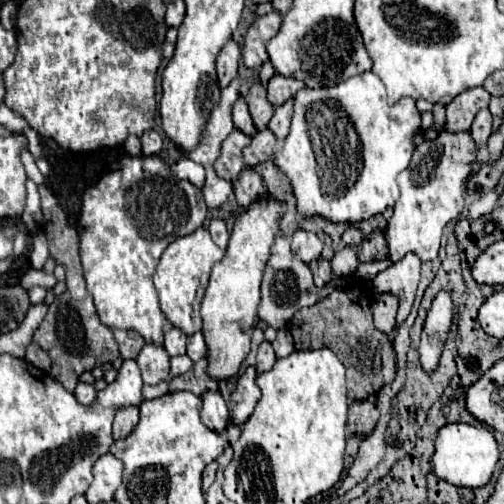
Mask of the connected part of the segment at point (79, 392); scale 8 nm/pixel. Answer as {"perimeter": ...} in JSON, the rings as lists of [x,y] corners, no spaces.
{"perimeter":[[[79,383],[79,385],[75,387],[75,397],[77,397],[77,401],[79,401],[81,405],[91,405],[91,403],[95,401],[95,397],[97,397],[97,391],[95,391],[95,387],[89,385],[89,383]]]}

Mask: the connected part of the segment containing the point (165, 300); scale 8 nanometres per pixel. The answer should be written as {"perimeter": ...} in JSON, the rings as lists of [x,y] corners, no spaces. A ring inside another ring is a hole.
{"perimeter":[[[203,227],[193,231],[191,235],[175,239],[161,255],[161,261],[159,261],[159,267],[155,273],[155,289],[159,293],[163,313],[185,335],[193,335],[193,333],[201,331],[201,315],[199,315],[201,299],[203,299],[205,287],[209,283],[211,269],[217,261],[223,259],[223,255],[225,255],[225,251],[213,243],[209,231]]]}

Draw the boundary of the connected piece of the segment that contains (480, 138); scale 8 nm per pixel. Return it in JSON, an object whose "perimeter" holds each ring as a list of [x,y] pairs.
{"perimeter":[[[481,109],[471,125],[471,137],[475,141],[475,145],[478,147],[477,161],[485,163],[489,159],[489,154],[487,152],[487,139],[491,135],[493,127],[491,127],[491,113],[489,109]]]}

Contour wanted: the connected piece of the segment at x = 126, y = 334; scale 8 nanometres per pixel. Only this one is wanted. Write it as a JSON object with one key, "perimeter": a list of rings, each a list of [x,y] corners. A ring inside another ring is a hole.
{"perimeter":[[[115,329],[115,341],[119,345],[119,351],[121,351],[121,357],[123,359],[137,359],[139,357],[139,351],[143,349],[145,341],[139,333],[135,331],[127,331],[127,329]]]}

